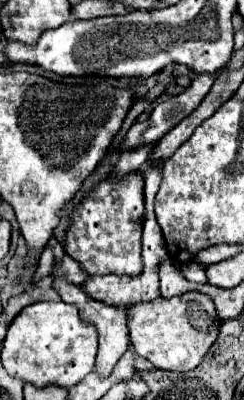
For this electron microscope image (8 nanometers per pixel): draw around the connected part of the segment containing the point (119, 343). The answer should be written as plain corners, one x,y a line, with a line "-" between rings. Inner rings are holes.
56,279
54,281
54,289
60,293
62,301
74,305
78,311
80,311
80,317
84,323
90,323
96,327
98,331
98,357
96,357
96,367
94,371
100,375
100,377
108,377
112,373
112,367
118,363
118,359
126,353
128,345
130,345
130,337
128,337
128,313
126,309
116,309
116,307
108,307
104,303
98,303
90,297
86,297
86,293
68,283
66,279

